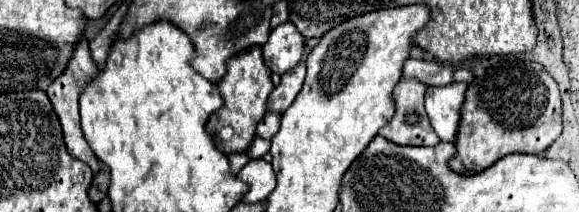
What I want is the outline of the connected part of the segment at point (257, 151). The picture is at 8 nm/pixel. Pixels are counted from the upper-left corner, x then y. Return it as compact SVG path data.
M254 139L252 141L252 145L248 147L248 151L246 151L246 155L250 157L250 159L260 159L260 157L264 157L266 153L268 153L268 149L270 149L270 141L262 141L262 139Z

